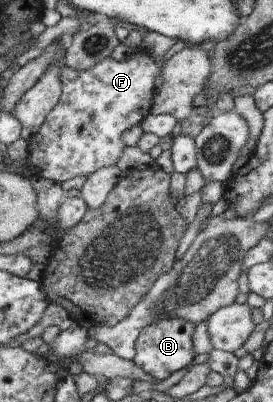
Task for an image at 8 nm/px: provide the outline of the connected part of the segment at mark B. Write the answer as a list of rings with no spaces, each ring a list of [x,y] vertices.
[[[160,317],[155,323],[143,328],[134,361],[144,372],[151,374],[158,381],[166,380],[173,374],[181,375],[185,370],[193,367],[196,351],[192,345],[192,334],[195,324],[182,317]]]

